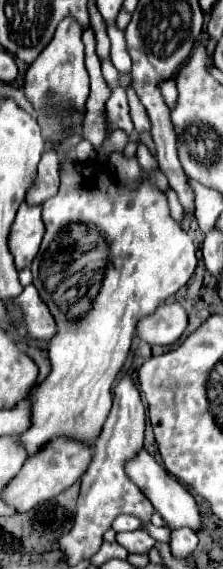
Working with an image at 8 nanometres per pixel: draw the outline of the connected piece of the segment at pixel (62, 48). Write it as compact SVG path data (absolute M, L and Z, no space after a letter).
M65 18L61 20L61 24L57 26L57 32L53 36L53 40L49 42L49 46L39 54L39 58L29 66L27 76L25 76L25 94L31 100L35 112L37 112L37 122L41 126L41 132L45 136L45 140L49 142L59 142L63 140L61 130L67 124L67 120L55 112L55 116L51 116L49 110L49 90L53 92L53 102L59 106L73 106L73 108L85 108L85 100L89 96L89 74L85 70L85 46L81 40L83 34L83 26L77 24L75 18Z

